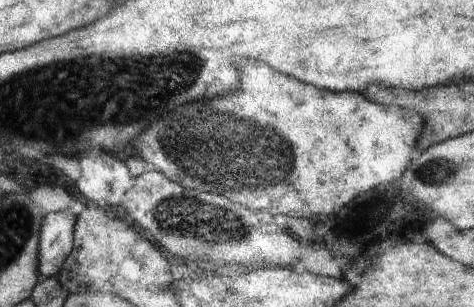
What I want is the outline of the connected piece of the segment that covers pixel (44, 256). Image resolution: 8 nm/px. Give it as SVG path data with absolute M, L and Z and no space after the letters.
M71 210L45 215L39 248L42 280L57 276L65 259L71 254L77 217Z

